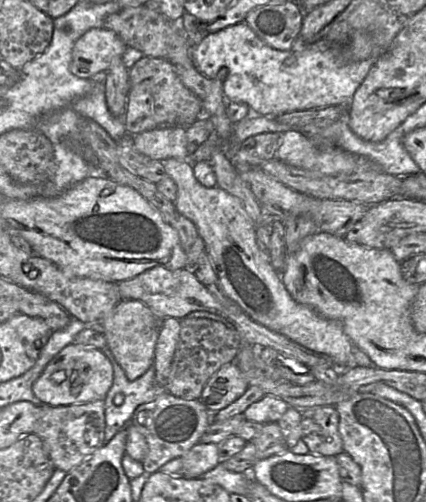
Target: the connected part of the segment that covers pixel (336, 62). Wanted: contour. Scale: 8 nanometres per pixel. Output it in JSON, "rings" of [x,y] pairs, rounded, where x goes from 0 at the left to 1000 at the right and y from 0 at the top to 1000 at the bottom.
{"rings":[[[573,42],[484,70],[469,86],[451,92],[451,118],[462,137],[495,157],[505,157],[521,135],[533,135],[535,149],[523,159],[523,179],[535,203],[577,205],[589,225],[627,233],[819,205],[885,120],[885,116],[866,116],[850,122],[819,122],[761,78],[718,84],[700,74],[681,98],[653,100],[620,86]]]}

